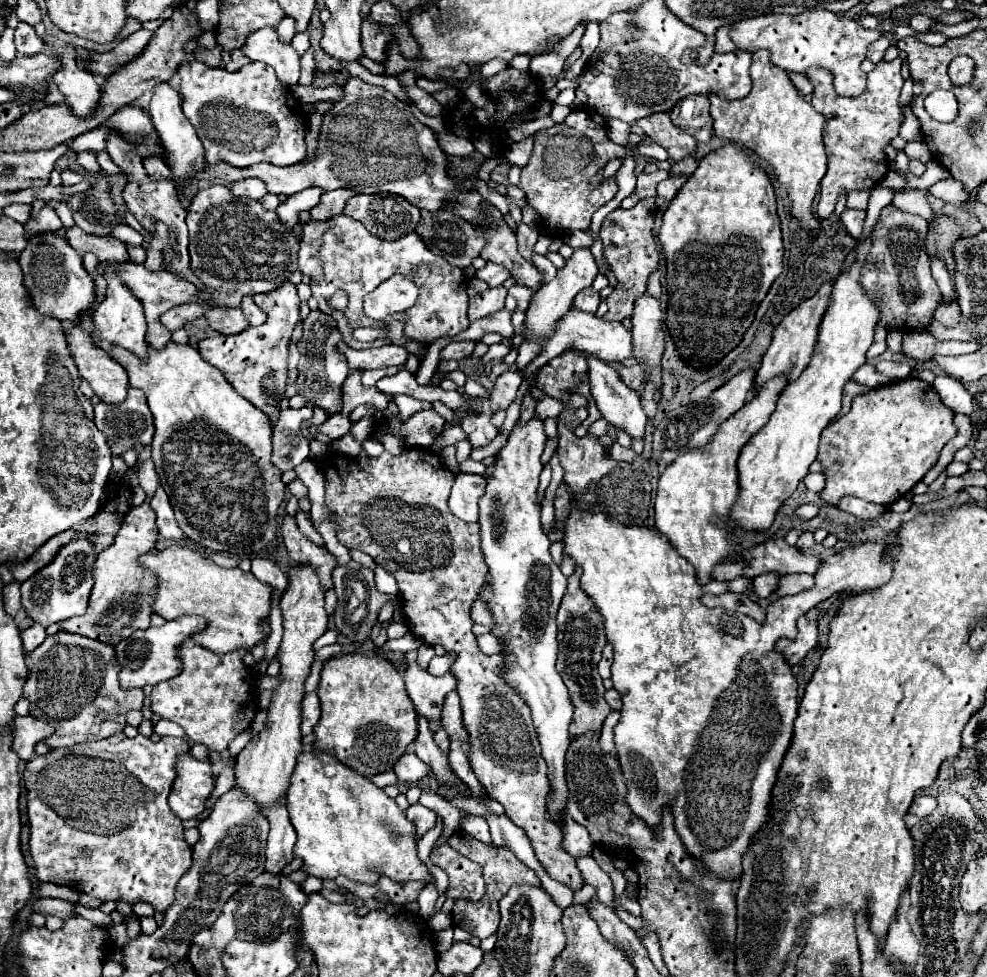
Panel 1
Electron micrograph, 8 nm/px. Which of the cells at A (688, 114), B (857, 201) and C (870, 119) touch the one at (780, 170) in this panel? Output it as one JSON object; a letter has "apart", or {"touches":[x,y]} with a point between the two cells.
{"A":{"touches":[711,116]},"B":"apart","C":{"touches":[822,139]}}

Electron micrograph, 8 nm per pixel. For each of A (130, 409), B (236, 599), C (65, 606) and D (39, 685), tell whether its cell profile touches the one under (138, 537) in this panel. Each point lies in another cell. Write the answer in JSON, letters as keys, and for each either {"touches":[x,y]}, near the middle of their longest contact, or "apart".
{"A":"apart","B":{"touches":[152,573]},"C":{"touches":[88,596]},"D":{"touches":[88,637]}}

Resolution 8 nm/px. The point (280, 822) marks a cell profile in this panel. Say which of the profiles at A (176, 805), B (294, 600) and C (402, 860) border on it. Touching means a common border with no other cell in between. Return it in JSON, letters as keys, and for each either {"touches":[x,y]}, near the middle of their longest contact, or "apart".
{"A":"apart","B":{"touches":[275,803]},"C":{"touches":[292,825]}}

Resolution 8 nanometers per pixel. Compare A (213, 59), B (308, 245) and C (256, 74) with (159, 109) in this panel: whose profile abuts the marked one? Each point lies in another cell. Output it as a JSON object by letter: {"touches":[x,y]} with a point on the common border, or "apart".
{"A":"apart","B":"apart","C":{"touches":[193,126]}}

